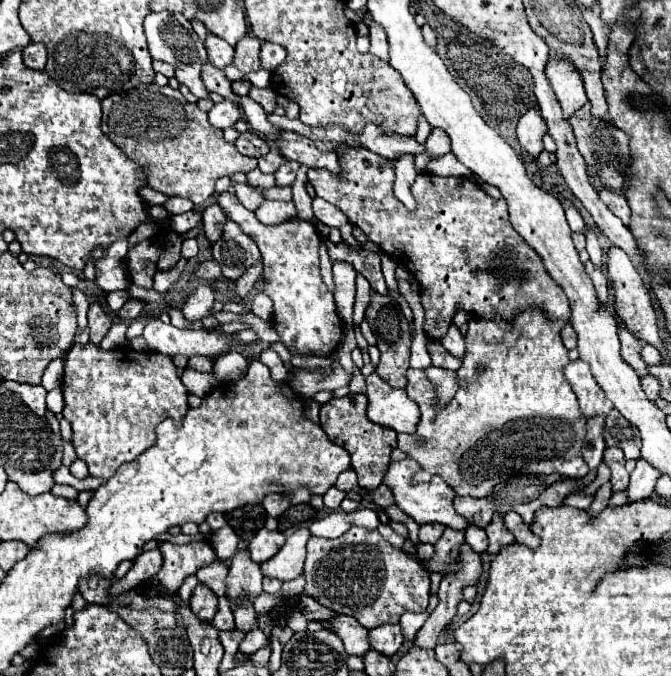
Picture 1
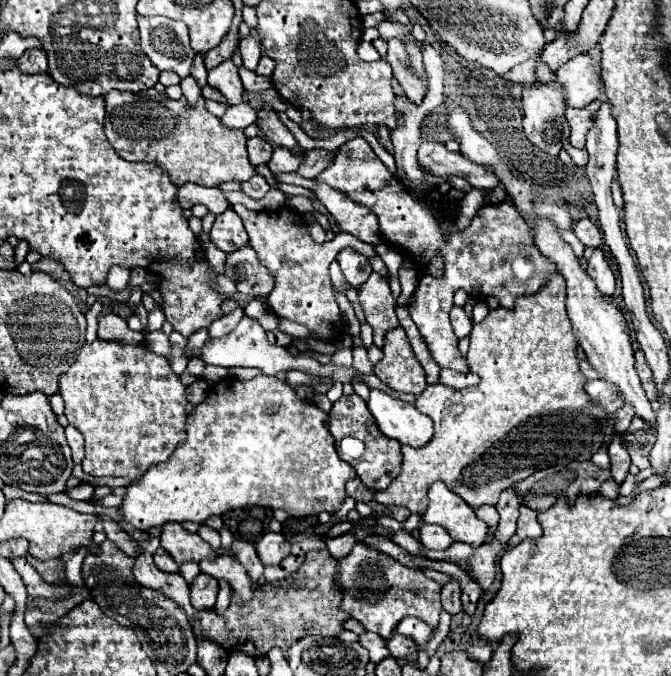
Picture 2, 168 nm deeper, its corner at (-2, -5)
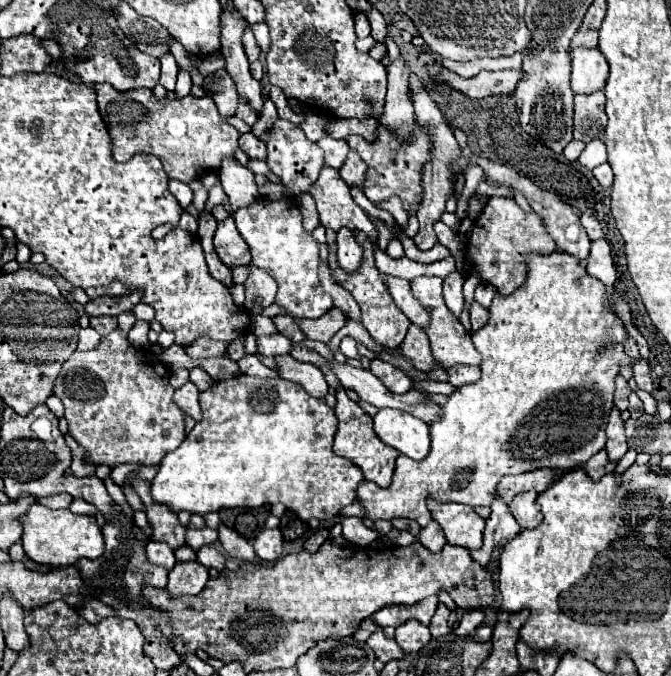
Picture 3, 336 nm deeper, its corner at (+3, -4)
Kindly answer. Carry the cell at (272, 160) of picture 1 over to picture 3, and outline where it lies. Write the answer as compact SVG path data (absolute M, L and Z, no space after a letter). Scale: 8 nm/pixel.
M276 120L274 126L270 128L270 138L266 142L268 146L268 166L270 170L282 180L282 184L294 194L304 194L308 192L308 188L312 186L312 182L316 182L322 166L324 166L324 154L322 154L322 148L316 144L316 142L310 142L302 128L292 124L292 122L286 122L286 120Z

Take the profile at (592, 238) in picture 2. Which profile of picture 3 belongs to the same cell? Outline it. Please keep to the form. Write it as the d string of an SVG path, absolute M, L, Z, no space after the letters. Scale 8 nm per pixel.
M582 214L582 226L586 228L586 232L588 232L588 236L590 236L590 240L598 240L598 238L604 238L604 232L602 232L602 226L600 226L600 222L594 218L594 216L590 216L590 214Z

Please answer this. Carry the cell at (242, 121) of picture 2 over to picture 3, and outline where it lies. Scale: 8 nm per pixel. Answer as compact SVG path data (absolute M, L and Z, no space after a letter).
M240 102L240 104L238 104L236 116L238 116L240 120L244 120L246 124L250 124L250 126L258 120L258 112L256 112L252 106L248 106L248 102Z

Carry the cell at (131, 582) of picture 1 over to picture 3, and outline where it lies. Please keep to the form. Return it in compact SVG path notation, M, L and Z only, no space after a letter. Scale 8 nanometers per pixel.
M150 540L148 546L146 546L146 552L148 552L148 560L158 564L158 566L164 566L164 568L172 568L176 564L176 558L174 558L174 550L166 544L160 544L160 542L154 542Z

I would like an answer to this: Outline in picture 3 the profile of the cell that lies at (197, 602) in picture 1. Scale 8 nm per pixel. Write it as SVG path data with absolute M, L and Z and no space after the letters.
M178 562L168 576L170 594L198 594L208 582L208 568L200 562Z

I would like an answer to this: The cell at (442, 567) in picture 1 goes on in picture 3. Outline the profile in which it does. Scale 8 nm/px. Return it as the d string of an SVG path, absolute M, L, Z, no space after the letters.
M440 604L440 606L436 608L436 614L432 616L432 622L430 622L430 632L432 632L432 636L444 636L444 634L450 632L448 616L450 616L450 610L448 610L444 604Z

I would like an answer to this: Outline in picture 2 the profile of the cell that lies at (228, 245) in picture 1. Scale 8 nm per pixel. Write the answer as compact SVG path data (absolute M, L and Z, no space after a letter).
M243 245L233 253L227 253L225 275L235 281L237 291L251 297L267 297L273 289L273 275L259 263L255 249Z

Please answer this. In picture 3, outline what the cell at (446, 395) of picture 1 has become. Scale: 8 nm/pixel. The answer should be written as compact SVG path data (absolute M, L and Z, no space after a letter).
M452 366L448 368L448 382L454 386L464 386L464 384L472 384L480 378L480 366Z

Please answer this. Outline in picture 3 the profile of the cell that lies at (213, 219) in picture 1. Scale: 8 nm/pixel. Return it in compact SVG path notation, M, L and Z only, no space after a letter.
M228 216L224 222L218 222L216 234L214 234L214 248L216 248L218 258L228 268L248 266L252 260L250 250L248 250L244 238L240 236L240 232L236 230L232 216Z

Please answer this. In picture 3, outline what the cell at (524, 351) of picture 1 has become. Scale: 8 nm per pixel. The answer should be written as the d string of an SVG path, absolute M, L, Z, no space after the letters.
M554 250L550 254L532 254L526 258L526 266L528 266L528 278L526 282L518 288L518 292L510 294L510 296L502 296L496 294L490 306L490 322L480 328L478 332L472 334L472 342L476 346L476 350L482 354L482 378L474 384L466 384L462 388L458 388L450 398L448 404L442 406L444 416L442 420L434 422L430 426L430 434L432 434L432 448L426 460L410 460L404 454L398 456L396 462L396 472L392 476L392 484L388 488L378 488L376 484L372 484L370 480L362 480L356 488L356 504L360 504L366 510L366 518L370 520L394 520L394 518L412 518L416 520L420 526L428 524L428 508L426 508L426 498L434 498L436 502L460 502L460 504L468 504L468 506L490 506L492 502L492 492L494 486L500 482L502 476L506 474L522 474L528 470L536 470L536 468L554 468L554 470L572 470L576 466L582 466L588 462L588 458L592 458L596 452L600 452L606 444L606 424L608 424L608 414L612 410L612 400L614 400L614 390L616 390L616 376L620 374L620 368L624 364L630 364L630 356L624 354L624 342L628 340L628 332L622 324L622 320L616 316L616 312L612 310L612 294L614 290L602 282L598 282L596 278L592 278L590 274L586 274L586 268L582 264L582 260L574 258L572 254L566 254L562 250Z

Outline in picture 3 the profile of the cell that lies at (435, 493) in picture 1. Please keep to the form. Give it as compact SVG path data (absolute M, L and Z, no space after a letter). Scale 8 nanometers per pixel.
M430 498L428 510L432 512L432 518L442 526L448 544L468 550L476 550L482 546L484 518L480 518L474 508L466 504L436 504Z

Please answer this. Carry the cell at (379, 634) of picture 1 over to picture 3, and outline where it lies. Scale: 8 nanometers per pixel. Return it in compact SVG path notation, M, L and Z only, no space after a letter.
M408 620L396 628L394 638L400 644L400 648L406 654L410 654L410 652L418 652L424 644L428 644L432 636L430 636L428 626L422 626L418 620Z

